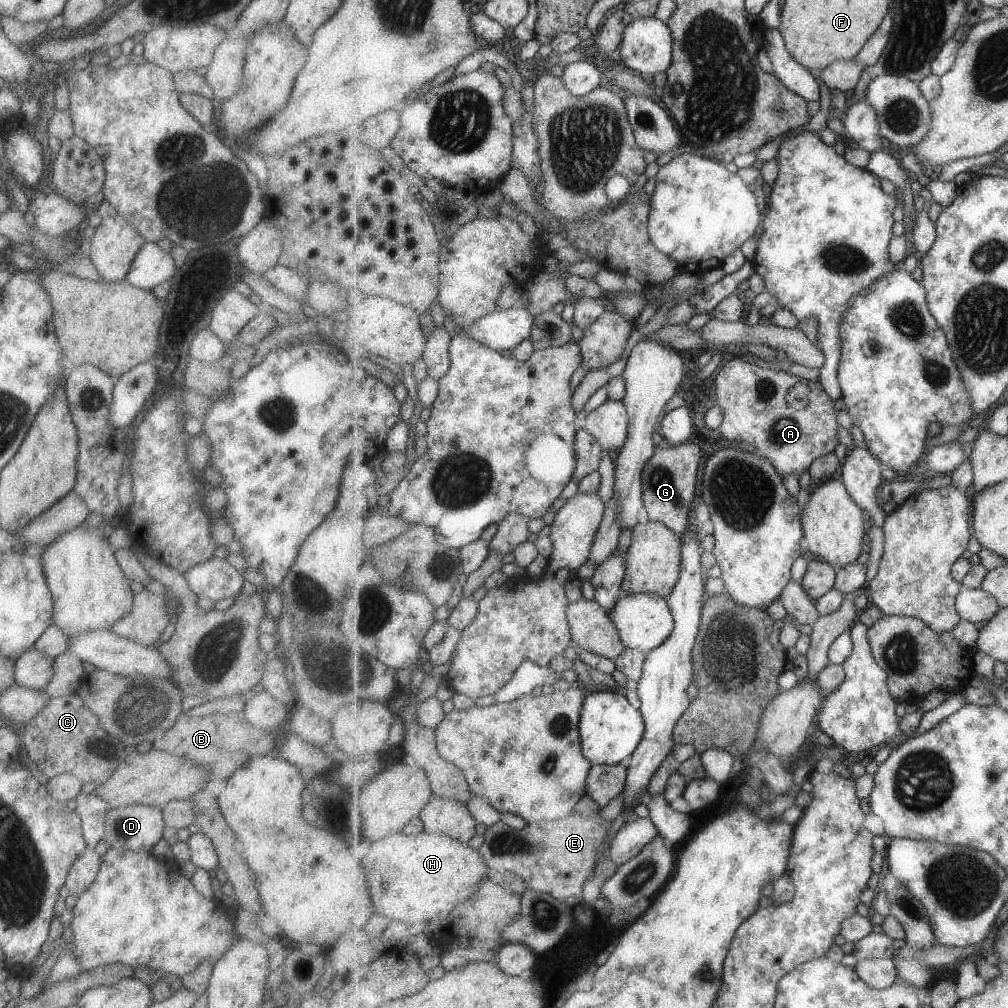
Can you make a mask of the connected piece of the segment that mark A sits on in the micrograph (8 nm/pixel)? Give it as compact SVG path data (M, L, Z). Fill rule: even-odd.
M735 356L724 364L716 376L714 386L716 404L723 406L725 412L725 420L718 430L721 438L726 438L729 442L743 442L749 446L754 444L756 448L752 452L757 452L765 460L771 460L785 476L801 476L819 456L835 452L841 442L836 400L827 394L821 382L801 378L787 371L762 368L759 361Z

